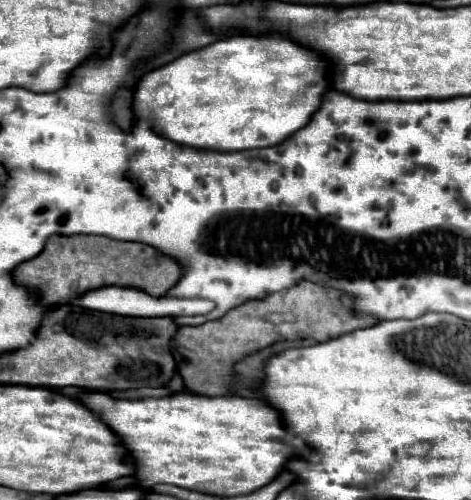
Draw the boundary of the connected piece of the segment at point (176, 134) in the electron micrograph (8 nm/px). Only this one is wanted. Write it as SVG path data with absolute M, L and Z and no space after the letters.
M276 34L258 36L258 38L254 38L254 36L230 36L230 38L224 38L224 40L216 40L216 42L204 46L200 50L186 52L180 58L146 72L140 78L140 82L136 84L136 92L134 92L134 98L132 98L132 114L134 114L134 120L138 124L140 122L148 124L156 134L164 136L166 140L170 140L178 146L190 146L194 150L216 150L216 152L240 152L240 150L250 150L250 148L268 148L268 146L280 144L294 130L300 130L310 120L312 112L316 112L316 108L320 106L320 96L330 88L328 80L326 80L326 66L328 64L324 62L324 58L316 56L312 50L296 46L296 42L290 42L290 40L276 36Z

